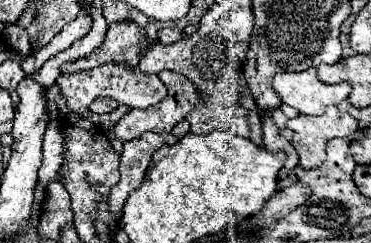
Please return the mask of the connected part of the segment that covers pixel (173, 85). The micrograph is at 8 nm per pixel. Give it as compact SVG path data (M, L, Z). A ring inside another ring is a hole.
M163 70L157 74L161 78L161 82L165 82L165 88L167 88L167 98L161 100L159 104L147 108L147 110L129 110L115 126L113 126L113 136L119 138L121 142L127 142L127 140L133 140L133 138L139 138L143 132L171 132L173 126L183 120L203 98L201 98L201 92L199 88L195 88L195 84L191 84L191 80L187 80L187 76L179 74L179 72L169 72L169 70Z

